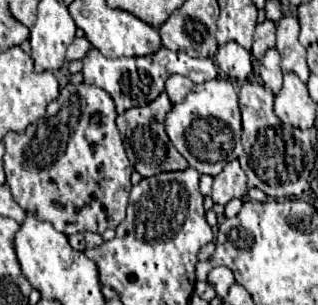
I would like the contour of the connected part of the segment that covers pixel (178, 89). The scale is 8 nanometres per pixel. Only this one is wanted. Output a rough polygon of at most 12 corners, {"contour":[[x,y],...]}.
{"contour":[[171,76],[165,84],[173,104],[185,100],[193,84],[187,76]]}

